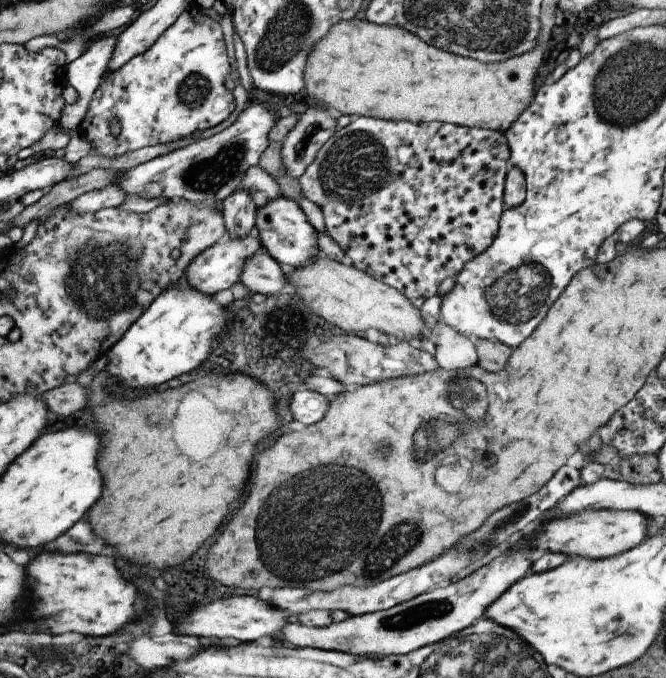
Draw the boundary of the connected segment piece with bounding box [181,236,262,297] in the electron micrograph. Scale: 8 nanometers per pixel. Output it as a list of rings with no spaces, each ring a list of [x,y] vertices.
[[[250,236],[245,239],[230,239],[225,244],[215,244],[203,250],[184,271],[182,282],[198,293],[206,296],[214,296],[217,292],[230,289],[234,283],[239,281],[245,260],[250,258],[257,250],[260,250],[261,241],[254,240]]]

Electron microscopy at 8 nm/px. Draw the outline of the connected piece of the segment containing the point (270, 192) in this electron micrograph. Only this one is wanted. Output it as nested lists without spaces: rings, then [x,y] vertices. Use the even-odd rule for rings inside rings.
[[[259,166],[248,170],[240,181],[238,190],[248,191],[257,207],[264,206],[269,200],[282,195],[278,183]]]

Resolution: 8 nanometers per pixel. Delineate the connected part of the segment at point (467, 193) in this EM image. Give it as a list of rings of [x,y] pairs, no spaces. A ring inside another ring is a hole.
[[[359,117],[355,122],[335,130],[324,146],[317,152],[314,160],[306,167],[299,179],[301,194],[319,206],[323,212],[326,232],[340,245],[352,264],[362,272],[393,286],[409,298],[429,299],[439,294],[439,286],[446,277],[455,277],[462,267],[476,255],[484,252],[493,241],[499,229],[499,220],[506,210],[504,200],[505,178],[510,167],[510,147],[502,131],[467,127],[443,122],[415,123],[412,121],[374,120],[374,117]]]

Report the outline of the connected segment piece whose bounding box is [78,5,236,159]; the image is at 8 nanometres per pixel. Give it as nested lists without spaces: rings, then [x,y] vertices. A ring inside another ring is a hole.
[[[190,6],[143,53],[136,55],[116,72],[104,74],[100,86],[94,92],[88,112],[79,124],[78,132],[90,143],[88,155],[100,155],[113,159],[158,143],[172,142],[192,136],[196,130],[208,130],[218,126],[234,112],[232,91],[226,89],[224,80],[229,76],[230,60],[226,53],[224,35],[220,23],[203,13],[198,6]],[[120,121],[121,132],[114,136],[110,122]]]

